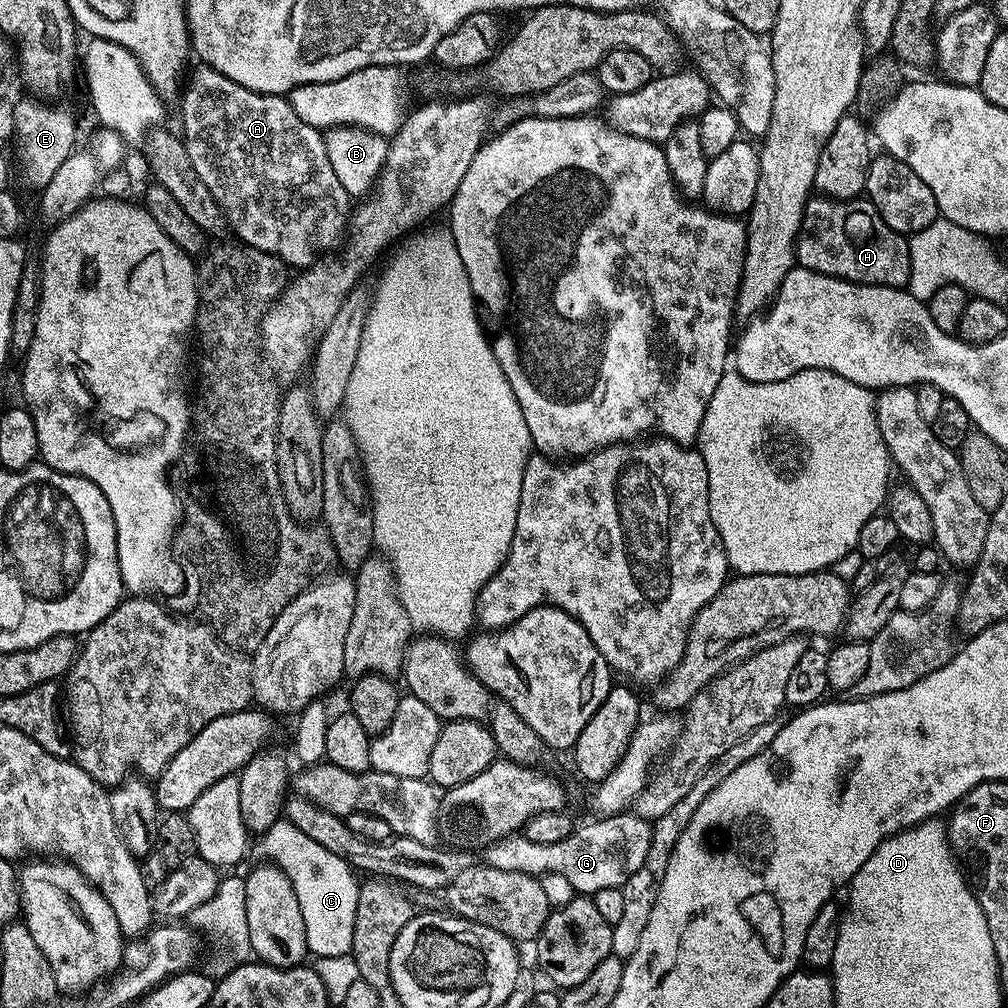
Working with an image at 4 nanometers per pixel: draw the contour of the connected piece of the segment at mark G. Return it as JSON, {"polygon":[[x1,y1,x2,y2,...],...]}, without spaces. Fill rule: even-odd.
{"polygon":[[625,810,615,814,604,814,601,820,592,820,589,824,577,827,569,836,562,838,562,842,539,843,530,842,522,834,508,836,497,844,491,844,486,849,487,867,498,870,514,870,518,874,535,876,537,878,546,874,562,874,574,886,577,894,591,894,598,890,610,890,611,888,623,888,624,883,646,862,646,853,650,851,650,838,652,837,652,824,640,816]]}

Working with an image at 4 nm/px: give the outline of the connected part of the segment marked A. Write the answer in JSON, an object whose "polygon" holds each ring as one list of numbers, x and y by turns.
{"polygon":[[201,63,192,73,189,73,187,84,183,89,180,103,182,102,182,130,181,137,186,146,190,162,194,165,194,170,198,173,198,178,209,187,210,194,218,202,225,215,225,221,234,228,235,237,243,244,254,246,266,253,272,253,279,257,284,263,291,267,305,268,315,263,317,258,325,253,338,238,339,234,345,231,352,209,352,197,348,191,343,189,342,182,335,176,334,166,327,157,326,146,323,133,308,122,303,122,298,114,294,113,294,108,290,106,283,95,266,95,262,92,252,91,227,78,220,71,214,70,206,63]]}

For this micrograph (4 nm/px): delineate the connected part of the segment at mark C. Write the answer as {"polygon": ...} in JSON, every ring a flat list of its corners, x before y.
{"polygon":[[286,818,274,822,270,830,259,833,254,852,273,868,280,868,282,874,294,886,298,907,302,910,302,922,306,922,306,942,313,957,338,958,349,955,354,942,354,910,358,910,360,884,357,873,348,861,326,850,310,834,302,834]]}

